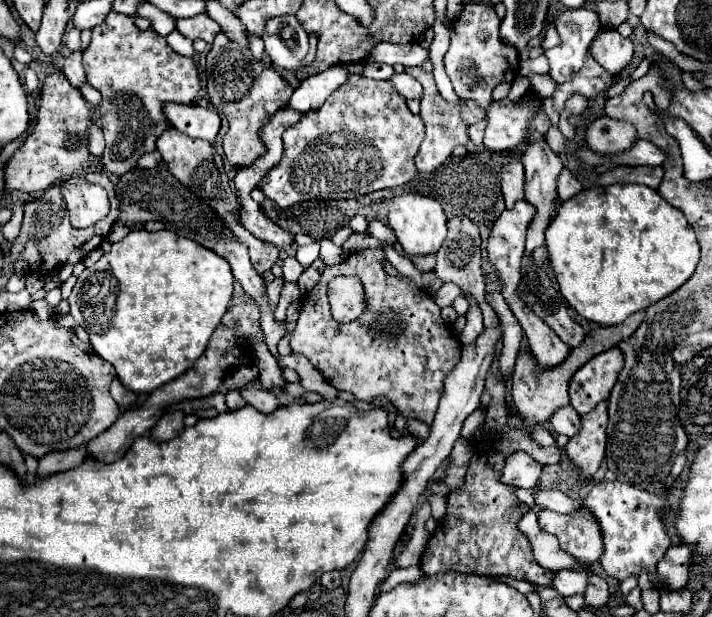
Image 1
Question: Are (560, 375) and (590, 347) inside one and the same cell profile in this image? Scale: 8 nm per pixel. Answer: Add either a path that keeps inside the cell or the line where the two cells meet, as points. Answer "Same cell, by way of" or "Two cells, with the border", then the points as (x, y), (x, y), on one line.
Same cell, by way of (575, 360)

